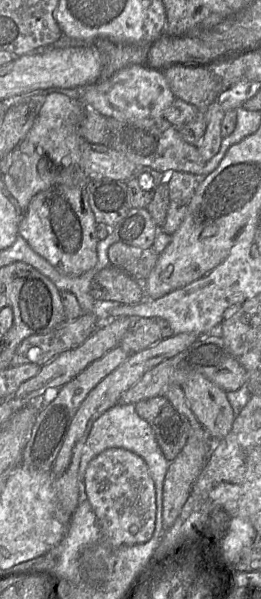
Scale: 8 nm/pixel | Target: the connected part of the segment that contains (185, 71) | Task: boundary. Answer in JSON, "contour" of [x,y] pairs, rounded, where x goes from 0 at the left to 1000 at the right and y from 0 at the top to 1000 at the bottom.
{"contour":[[[651,107],[621,117],[670,164],[793,180],[851,152],[847,134],[801,114]]]}

